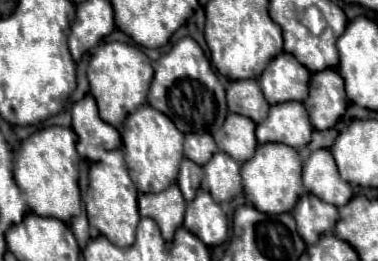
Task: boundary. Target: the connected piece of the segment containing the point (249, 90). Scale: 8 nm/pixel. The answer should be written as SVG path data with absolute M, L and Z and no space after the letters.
M253 79L231 81L227 87L227 105L231 113L239 113L243 117L251 117L251 121L259 123L267 117L265 97L259 89L259 83Z

